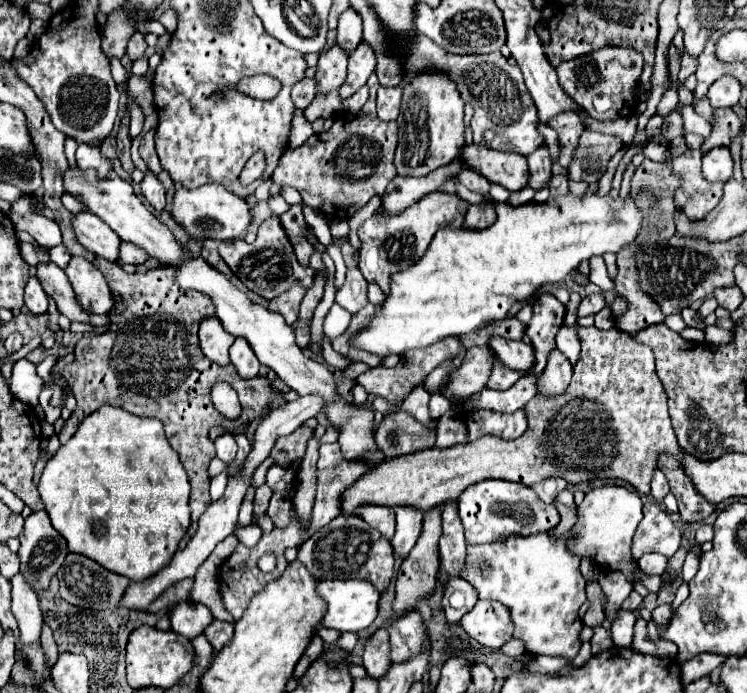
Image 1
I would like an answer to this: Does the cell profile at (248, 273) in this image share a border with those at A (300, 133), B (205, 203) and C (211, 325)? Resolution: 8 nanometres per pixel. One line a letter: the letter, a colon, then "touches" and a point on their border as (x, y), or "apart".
A: apart
B: touches (229, 239)
C: apart

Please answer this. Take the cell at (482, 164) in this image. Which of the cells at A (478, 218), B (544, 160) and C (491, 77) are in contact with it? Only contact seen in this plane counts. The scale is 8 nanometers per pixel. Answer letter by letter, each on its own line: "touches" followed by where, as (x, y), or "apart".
A: apart
B: touches (528, 170)
C: touches (500, 150)

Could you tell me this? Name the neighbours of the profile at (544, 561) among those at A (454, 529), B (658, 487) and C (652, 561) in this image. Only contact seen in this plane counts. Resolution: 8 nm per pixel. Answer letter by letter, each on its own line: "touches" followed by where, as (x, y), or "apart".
A: touches (465, 560)
B: apart
C: apart

